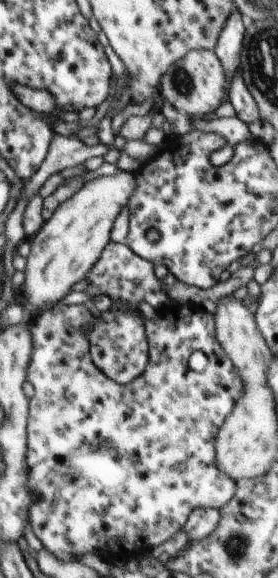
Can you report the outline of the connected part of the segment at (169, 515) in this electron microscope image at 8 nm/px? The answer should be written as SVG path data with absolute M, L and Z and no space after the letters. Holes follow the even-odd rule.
M168 299L157 308L153 307L153 315L146 317L144 321L144 333L147 334L149 342L150 363L132 383L123 386L109 380L93 365L91 346L87 341L87 332L93 326L93 322L95 322L95 312L90 308L89 303L83 303L71 306L64 304L53 306L53 308L37 314L34 320L27 324L32 344L26 381L31 384L34 393L28 399L29 424L25 420L25 432L29 426L29 489L36 494L37 500L30 508L27 508L27 516L25 516L27 524L17 540L25 540L25 536L29 536L29 525L31 525L34 536L41 542L41 548L51 552L61 562L75 560L74 556L87 553L95 554L103 559L121 554L125 561L147 556L154 546L163 544L181 530L187 523L188 516L197 508L219 510L228 504L236 493L236 482L231 477L225 476L215 466L215 439L217 432L224 425L224 421L240 400L241 394L245 392L245 384L241 382L240 374L237 373L231 358L225 355L224 350L217 343L213 315L205 312L201 306L177 304L173 299ZM195 351L201 351L207 358L207 365L203 372L192 372L188 368L188 358Z

